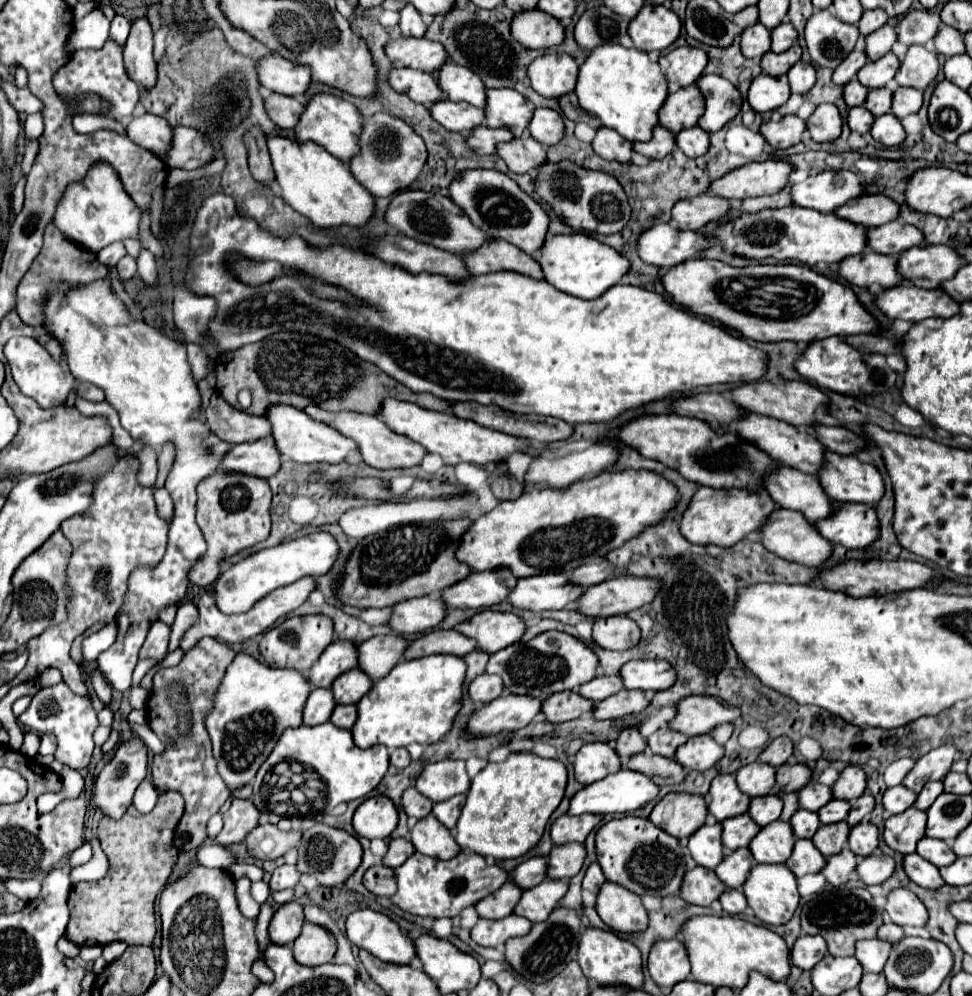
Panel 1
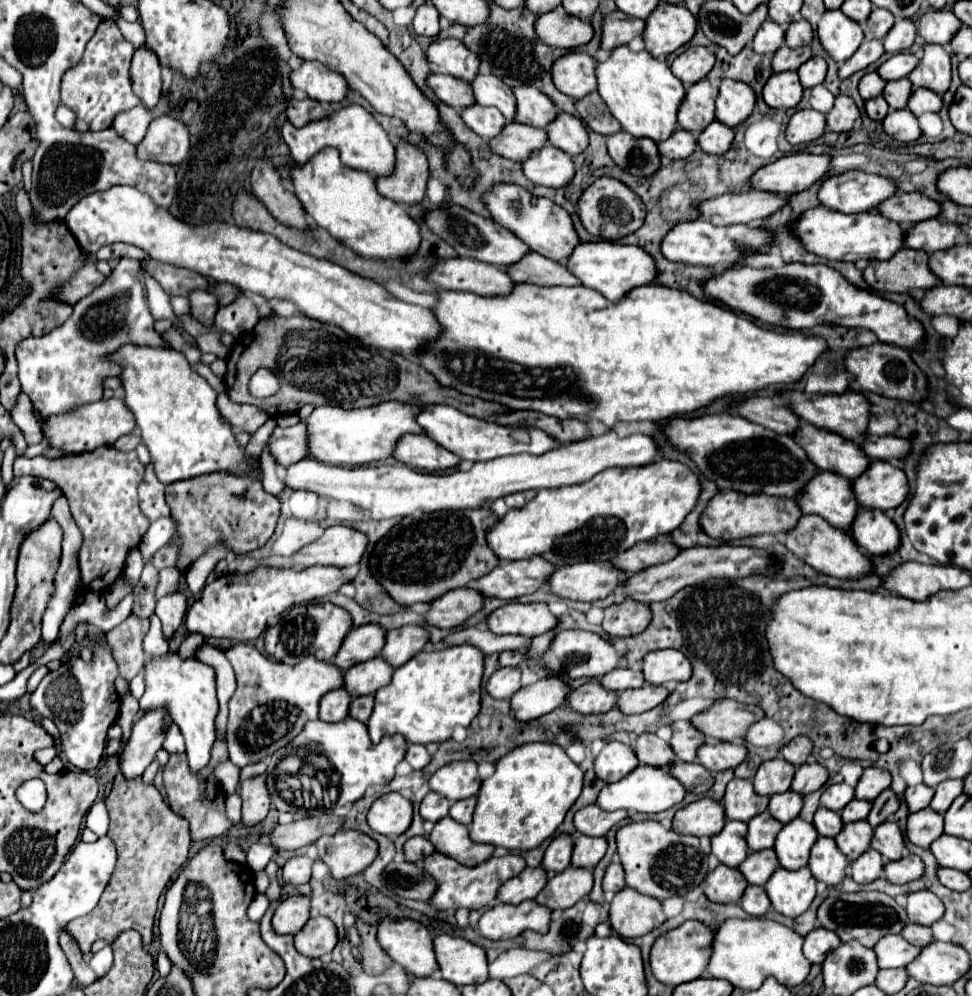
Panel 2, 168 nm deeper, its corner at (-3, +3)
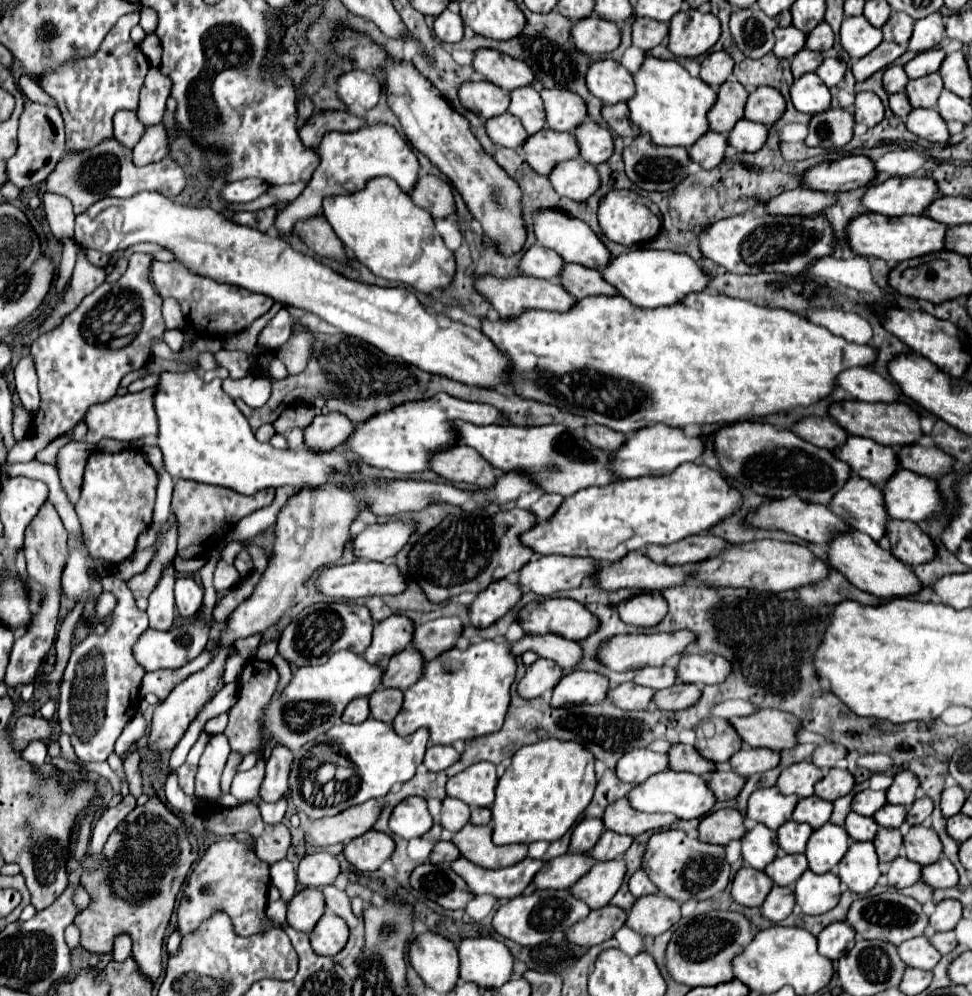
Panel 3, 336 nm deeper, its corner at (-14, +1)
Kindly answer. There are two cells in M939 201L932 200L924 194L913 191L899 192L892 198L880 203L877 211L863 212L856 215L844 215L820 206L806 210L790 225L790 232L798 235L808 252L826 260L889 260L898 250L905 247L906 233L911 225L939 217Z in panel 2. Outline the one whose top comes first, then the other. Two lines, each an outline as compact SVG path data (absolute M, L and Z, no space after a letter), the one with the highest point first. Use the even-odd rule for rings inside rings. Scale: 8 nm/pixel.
M918 191L899 192L880 203L877 211L888 220L909 228L918 222L939 217L941 206L939 201L932 200Z
M820 206L806 210L790 225L790 232L798 235L808 252L826 260L842 260L856 262L857 260L889 260L898 250L905 247L908 228L900 226L893 220L888 220L878 211L863 212L856 215L844 215Z

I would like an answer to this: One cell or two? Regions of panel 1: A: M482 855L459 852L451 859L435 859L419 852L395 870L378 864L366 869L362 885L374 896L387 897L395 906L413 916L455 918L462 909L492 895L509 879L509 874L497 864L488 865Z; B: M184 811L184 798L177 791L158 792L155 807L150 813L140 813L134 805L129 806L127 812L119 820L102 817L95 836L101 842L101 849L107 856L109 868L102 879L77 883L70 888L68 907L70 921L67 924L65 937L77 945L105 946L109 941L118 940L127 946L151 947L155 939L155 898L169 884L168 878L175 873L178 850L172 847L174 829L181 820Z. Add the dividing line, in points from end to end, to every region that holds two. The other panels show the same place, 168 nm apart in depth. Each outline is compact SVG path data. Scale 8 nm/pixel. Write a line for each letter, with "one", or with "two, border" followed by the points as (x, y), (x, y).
A: two, border (394, 870), (393, 878), (396, 888), (389, 897)
B: one

